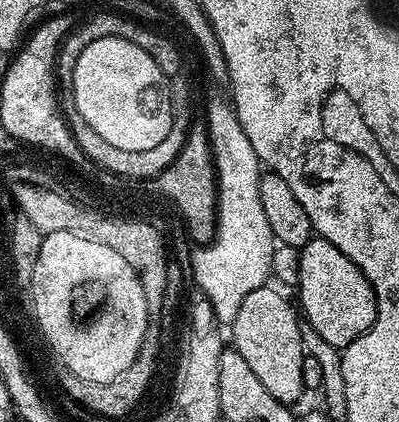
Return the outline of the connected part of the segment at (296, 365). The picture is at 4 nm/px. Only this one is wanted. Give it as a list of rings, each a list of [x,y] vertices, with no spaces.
[[[266,284],[255,288],[255,292],[247,295],[247,300],[239,304],[239,316],[231,323],[233,330],[232,349],[247,360],[251,372],[259,376],[259,381],[275,400],[286,404],[294,404],[306,393],[303,382],[303,360],[305,349],[301,339],[302,319],[299,310],[292,301],[288,302],[280,289],[272,290],[272,285]]]

